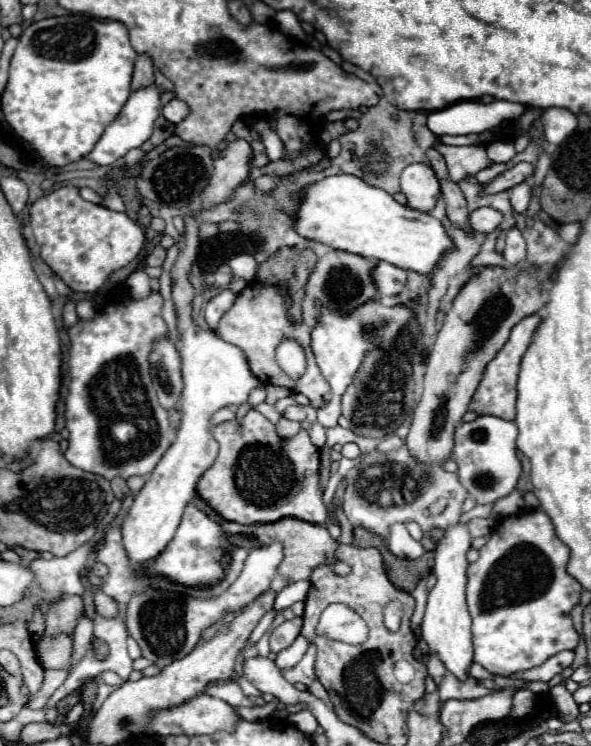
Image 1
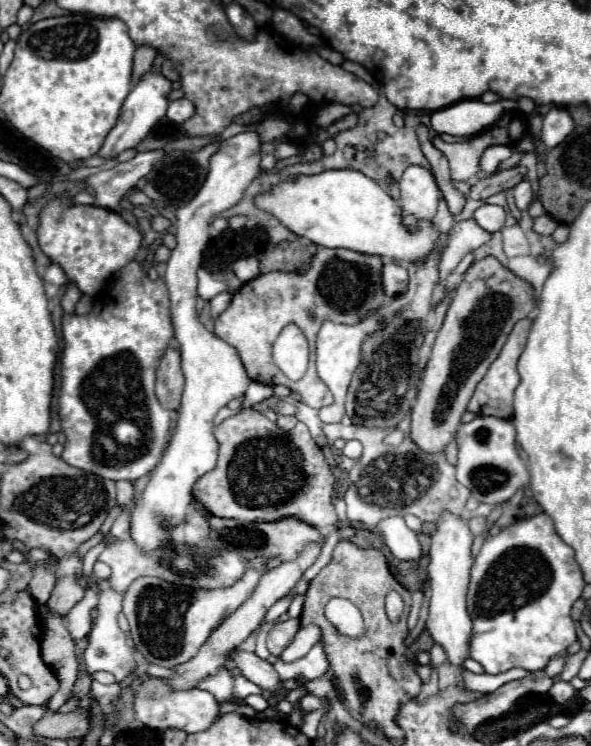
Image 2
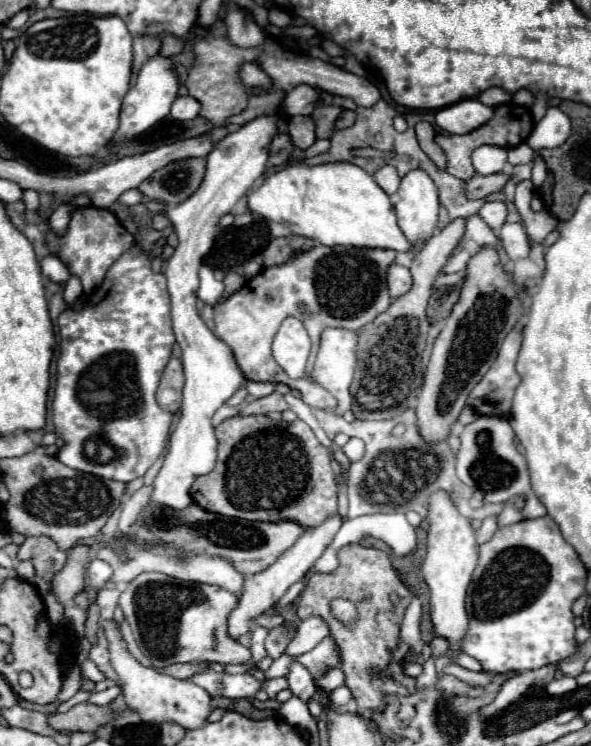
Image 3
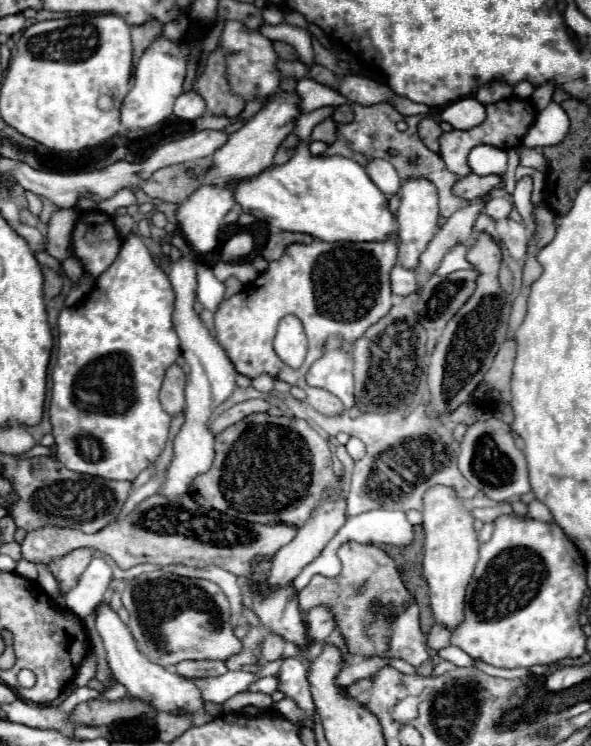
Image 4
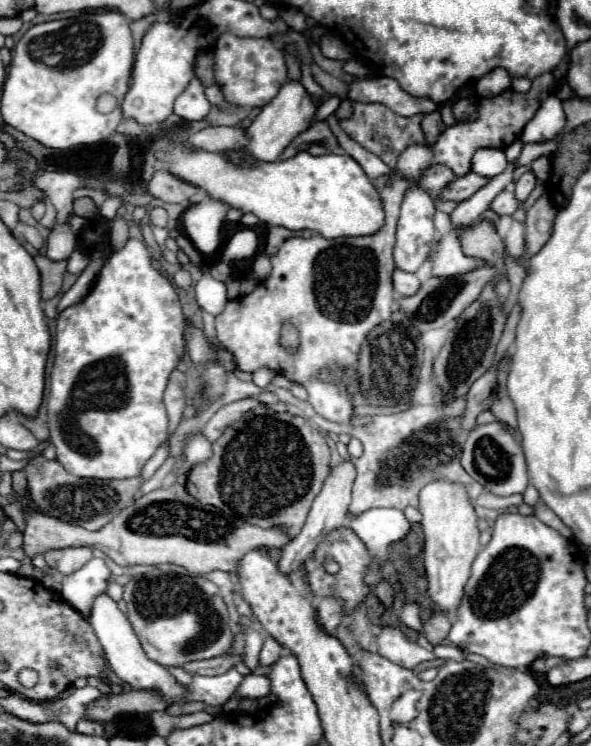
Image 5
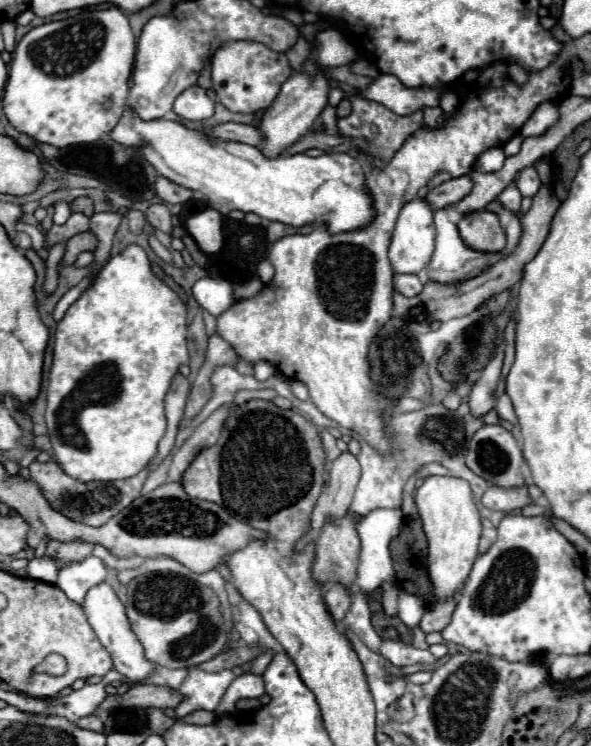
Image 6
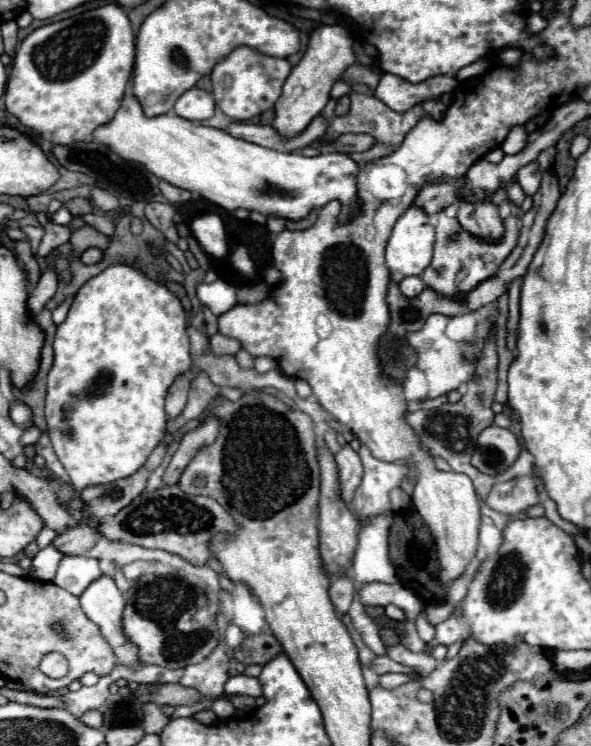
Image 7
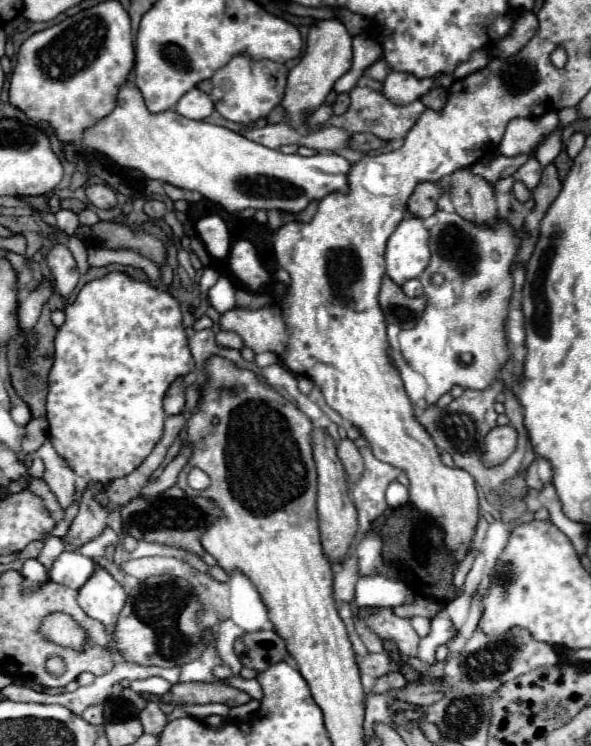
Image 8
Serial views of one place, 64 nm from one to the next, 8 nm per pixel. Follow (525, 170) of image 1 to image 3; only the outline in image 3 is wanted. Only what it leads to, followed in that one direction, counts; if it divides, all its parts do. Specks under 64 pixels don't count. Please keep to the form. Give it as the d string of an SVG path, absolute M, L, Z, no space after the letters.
M496 172L496 174L490 174L490 176L476 174L472 180L466 182L466 196L470 200L486 198L494 192L500 192L510 178L512 178L512 174L506 174L506 172Z

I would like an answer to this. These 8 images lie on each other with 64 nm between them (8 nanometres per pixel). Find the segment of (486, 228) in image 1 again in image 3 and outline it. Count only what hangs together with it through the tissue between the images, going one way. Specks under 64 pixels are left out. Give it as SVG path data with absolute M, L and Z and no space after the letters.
M486 202L478 214L492 230L498 230L506 222L506 204L504 202Z

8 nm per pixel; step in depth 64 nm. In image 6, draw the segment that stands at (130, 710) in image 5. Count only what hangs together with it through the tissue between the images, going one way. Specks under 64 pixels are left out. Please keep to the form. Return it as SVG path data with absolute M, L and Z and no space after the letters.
M136 684L126 694L108 696L96 710L96 714L104 710L116 710L116 708L176 708L182 696L172 690L170 686L154 686L154 684Z

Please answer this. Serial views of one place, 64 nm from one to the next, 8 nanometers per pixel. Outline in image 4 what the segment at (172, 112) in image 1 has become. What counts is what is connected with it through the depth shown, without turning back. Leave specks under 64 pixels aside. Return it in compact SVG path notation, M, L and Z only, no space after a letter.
M196 92L180 94L174 104L174 114L180 120L196 120L196 118L204 116L204 112L206 112L206 104Z

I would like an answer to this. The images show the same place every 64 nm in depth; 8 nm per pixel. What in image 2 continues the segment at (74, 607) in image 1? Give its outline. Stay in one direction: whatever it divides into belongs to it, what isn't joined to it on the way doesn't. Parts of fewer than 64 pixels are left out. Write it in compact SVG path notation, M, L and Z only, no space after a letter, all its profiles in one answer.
M62 578L56 582L52 596L48 600L48 612L52 616L66 618L66 614L84 598L84 588L82 584L74 582L74 578Z

